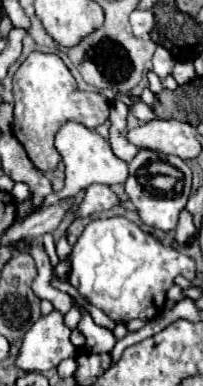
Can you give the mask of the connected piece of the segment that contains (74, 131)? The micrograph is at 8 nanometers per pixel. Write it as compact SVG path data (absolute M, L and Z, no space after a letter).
M66 122L66 124L64 124L64 126L62 126L58 132L56 132L56 142L54 142L54 146L56 146L56 150L60 152L60 156L62 156L62 162L64 162L64 168L66 168L66 184L64 184L64 188L62 188L60 192L56 192L56 194L49 194L39 209L32 208L32 204L28 202L28 198L24 200L24 202L20 202L20 204L18 204L18 216L32 214L32 212L36 212L42 208L45 208L46 206L50 206L52 202L58 202L58 200L64 200L64 198L72 198L72 196L76 196L80 190L84 190L84 188L88 188L88 186L92 186L92 184L108 184L108 186L112 186L112 184L124 184L124 180L128 178L128 164L126 164L124 160L120 160L120 158L116 158L116 156L114 156L114 152L112 152L112 148L110 148L110 144L108 144L108 142L106 142L106 140L104 140L104 138L102 138L102 136L100 136L96 130L92 130L92 128L86 128L86 126L84 126L84 124L80 124L80 122Z

